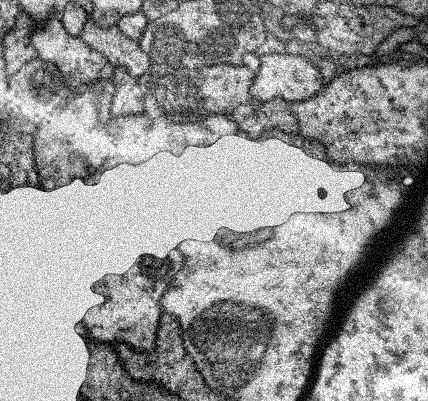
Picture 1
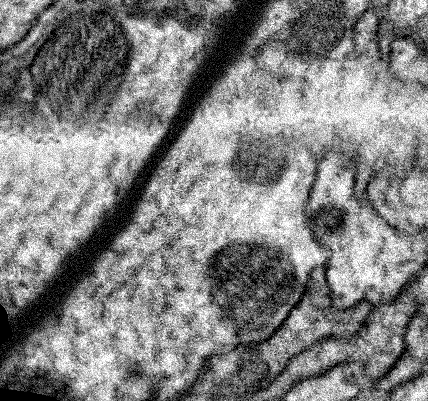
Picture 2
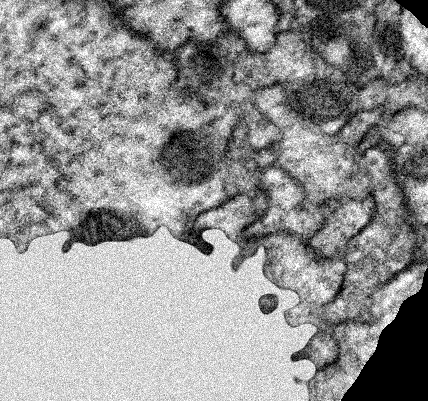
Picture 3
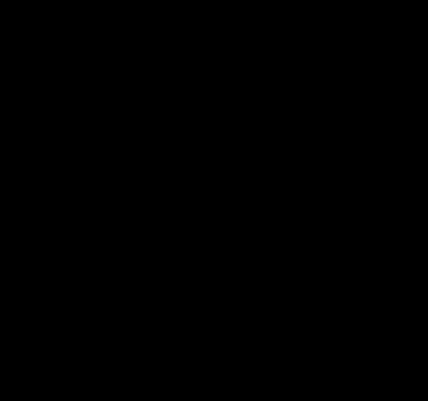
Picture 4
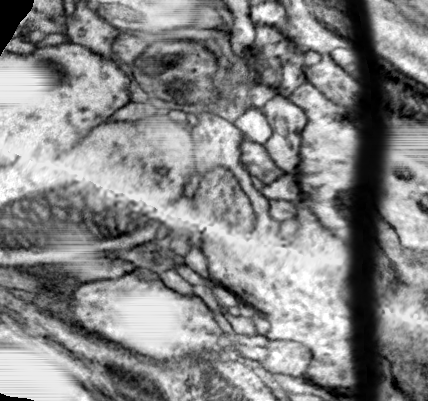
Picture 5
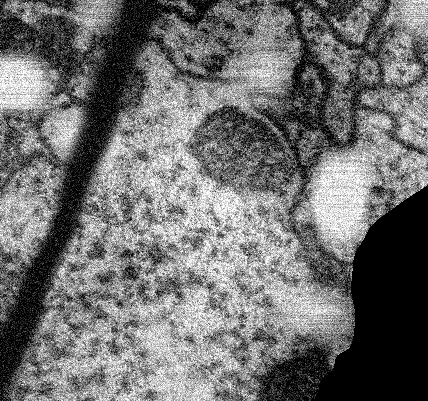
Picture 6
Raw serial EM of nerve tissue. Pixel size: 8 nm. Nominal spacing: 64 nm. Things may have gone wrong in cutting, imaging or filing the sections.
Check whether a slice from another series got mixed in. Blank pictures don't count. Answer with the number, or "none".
5

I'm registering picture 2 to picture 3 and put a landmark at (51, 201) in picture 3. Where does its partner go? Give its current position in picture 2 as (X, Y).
(174, 263)

